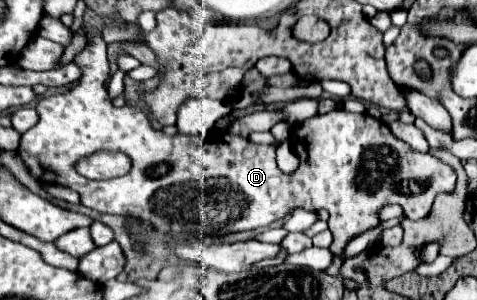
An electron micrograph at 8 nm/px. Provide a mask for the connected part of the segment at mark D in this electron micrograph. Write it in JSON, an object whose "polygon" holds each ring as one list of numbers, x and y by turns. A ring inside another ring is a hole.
{"polygon":[[96,34,74,56,74,62,82,68,80,82,64,94,54,94,38,102,36,110,40,114,40,122,22,134,18,154,36,180,40,176,44,184,68,186,80,194,84,206,104,212,104,214,134,216,134,218,150,222,162,232,170,232,174,224,174,234,180,234,180,230,202,232,206,228,206,218,210,214,210,236,222,236,230,232,270,226,274,220,284,218,296,206,304,210,312,210,312,212,326,208,329,212,329,230,334,236,334,242,330,246,334,260,330,268,326,268,326,272,330,276,338,276,340,266,344,262,342,254,344,254,346,244,352,238,360,236,362,232,376,228,378,208,386,204,400,204,404,208,404,214,410,220,422,220,424,216,430,214,436,194,452,192,456,184,456,172,452,166,444,164,432,154,410,150,410,146,396,140,388,132,388,126,382,120,376,120,366,112,352,114,342,108,320,116,320,140,316,140,318,154,314,154,314,144,312,140,308,140,308,136,304,138,304,142,296,146,298,148,296,152,300,154,300,168,292,176,280,172,276,163,274,146,254,144,248,138,234,136,230,132,222,132,220,136,208,142,206,140,196,142,194,138,184,136,184,134,164,136,164,156,154,156,154,128,150,120,146,118,146,114,132,106,114,108,112,102,108,100,106,84,110,76,110,66,106,58,106,42,102,40,102,36],[154,184,160,184,160,190,152,190]]}

